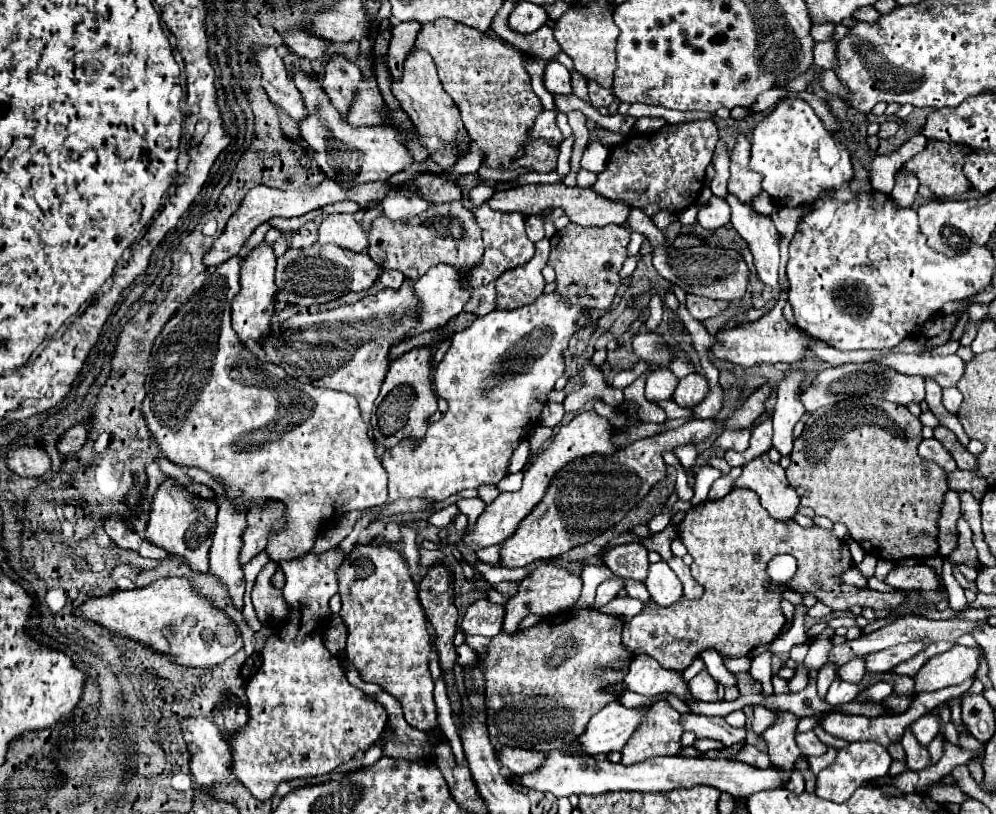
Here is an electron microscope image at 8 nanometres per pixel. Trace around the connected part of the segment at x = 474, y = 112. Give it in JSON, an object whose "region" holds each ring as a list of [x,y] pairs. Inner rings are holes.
{"region":[[[452,19],[422,23],[422,31],[418,33],[414,47],[432,55],[442,87],[456,101],[466,131],[486,153],[486,165],[496,169],[532,167],[538,173],[556,169],[558,151],[542,139],[526,139],[526,131],[532,127],[536,115],[540,115],[542,103],[530,87],[530,75],[524,69],[520,51],[504,45],[502,41],[490,39],[482,31],[472,31],[472,27],[464,27],[464,23],[456,23]],[[524,141],[526,155],[514,159]]]}

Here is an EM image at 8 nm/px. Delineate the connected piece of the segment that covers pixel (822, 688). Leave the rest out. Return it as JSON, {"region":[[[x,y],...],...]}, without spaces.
{"region":[[[826,663],[820,671],[818,671],[818,679],[816,679],[816,683],[818,683],[818,695],[824,699],[824,695],[826,695],[826,691],[828,691],[828,687],[830,687],[830,683],[836,679],[836,665],[834,663]]]}

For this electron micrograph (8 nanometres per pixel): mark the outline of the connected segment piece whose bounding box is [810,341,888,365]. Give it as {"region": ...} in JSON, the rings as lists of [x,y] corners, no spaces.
{"region":[[[812,341],[810,343],[810,351],[820,357],[822,361],[830,363],[830,365],[840,365],[840,363],[864,363],[876,355],[884,355],[888,351],[836,351],[828,345],[824,345],[822,341]]]}

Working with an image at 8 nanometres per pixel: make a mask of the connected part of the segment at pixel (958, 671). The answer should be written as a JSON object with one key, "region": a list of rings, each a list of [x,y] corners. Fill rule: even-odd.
{"region":[[[954,645],[946,653],[932,657],[914,677],[914,691],[936,691],[960,685],[974,677],[980,667],[980,647]]]}

